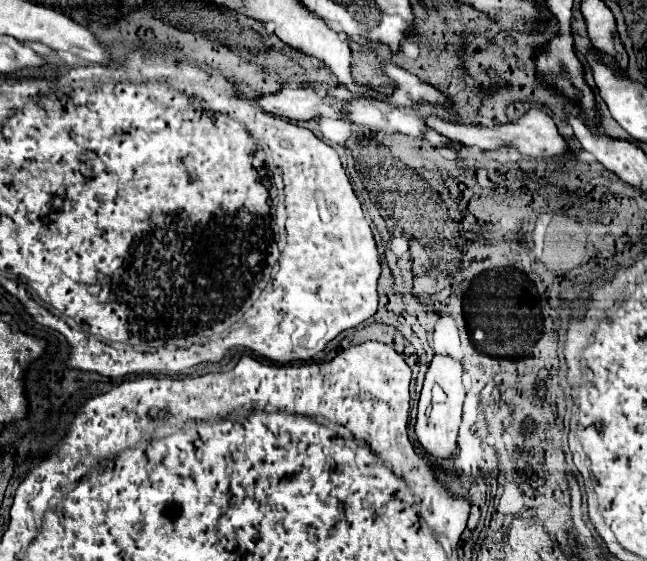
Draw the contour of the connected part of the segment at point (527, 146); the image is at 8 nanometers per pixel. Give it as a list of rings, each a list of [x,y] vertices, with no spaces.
[[[528,109],[518,121],[506,123],[506,125],[496,125],[496,127],[476,127],[476,125],[458,125],[458,123],[450,123],[450,121],[442,121],[434,115],[428,115],[424,119],[424,125],[428,131],[434,131],[450,141],[456,141],[460,145],[466,147],[478,147],[478,149],[494,149],[500,145],[512,145],[518,147],[518,151],[522,155],[528,157],[554,157],[554,155],[562,155],[568,151],[566,141],[558,135],[558,129],[554,125],[554,121],[550,119],[550,115],[546,115],[540,109]]]

